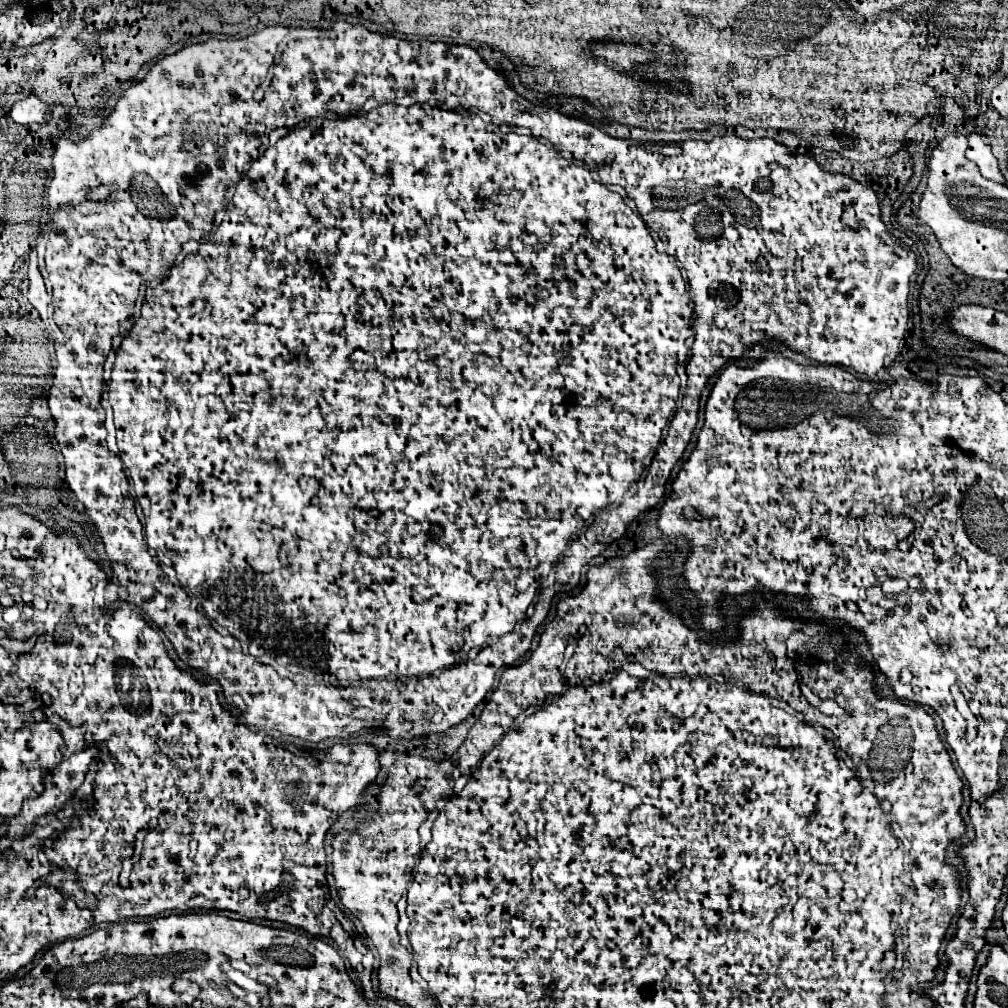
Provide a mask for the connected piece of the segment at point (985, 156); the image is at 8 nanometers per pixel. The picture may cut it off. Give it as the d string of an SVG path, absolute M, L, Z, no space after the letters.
M977 133L969 135L969 147L967 147L965 155L967 155L969 161L973 161L979 167L979 171L985 179L991 179L991 181L997 181L997 183L1007 183L1005 177L1001 175L999 167L997 167L997 159L993 157L991 147L985 145Z

